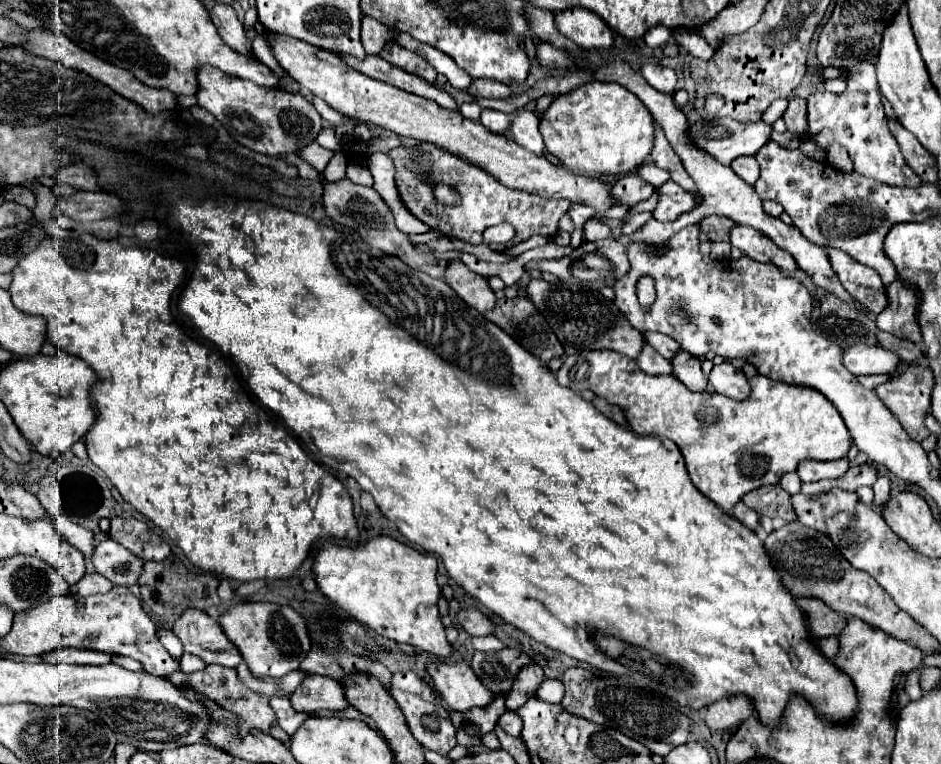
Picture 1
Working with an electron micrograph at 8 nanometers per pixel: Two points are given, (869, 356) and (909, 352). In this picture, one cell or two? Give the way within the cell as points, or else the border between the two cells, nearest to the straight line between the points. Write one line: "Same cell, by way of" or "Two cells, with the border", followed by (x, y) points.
Two cells, with the border (878, 344), (881, 347), (884, 347), (885, 349), (890, 349), (891, 351), (897, 353), (897, 355), (900, 355), (905, 365)

